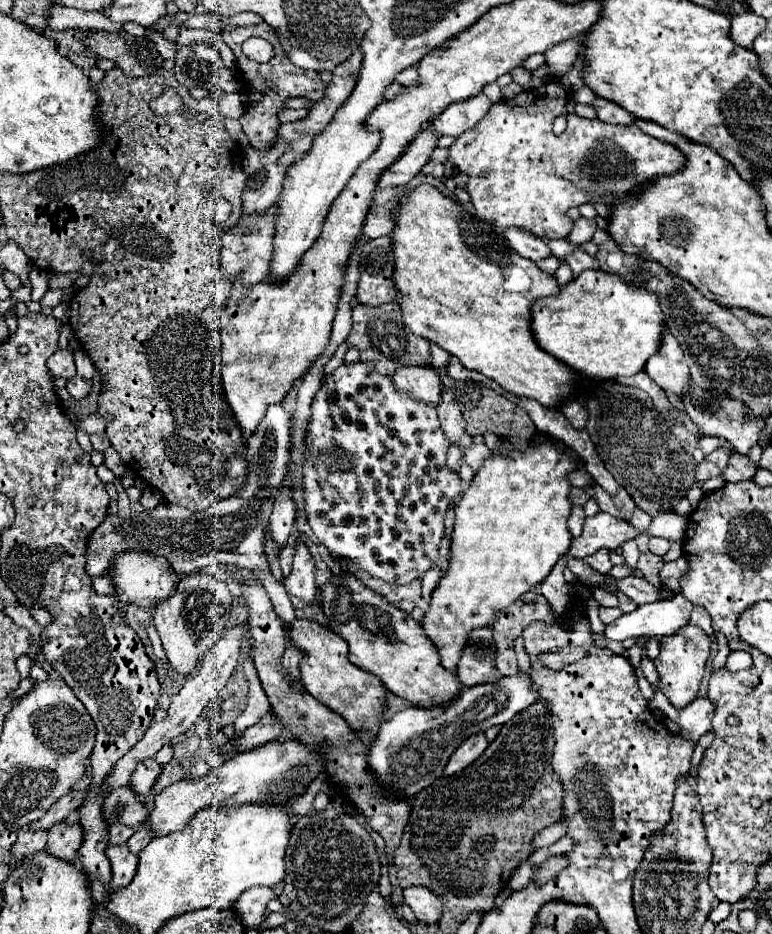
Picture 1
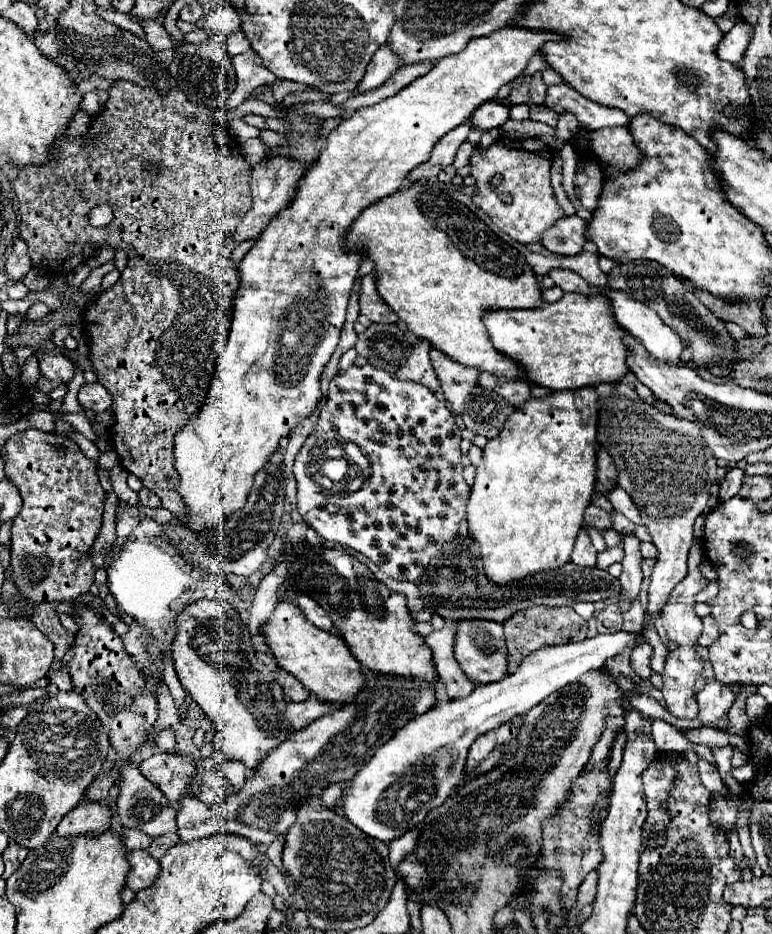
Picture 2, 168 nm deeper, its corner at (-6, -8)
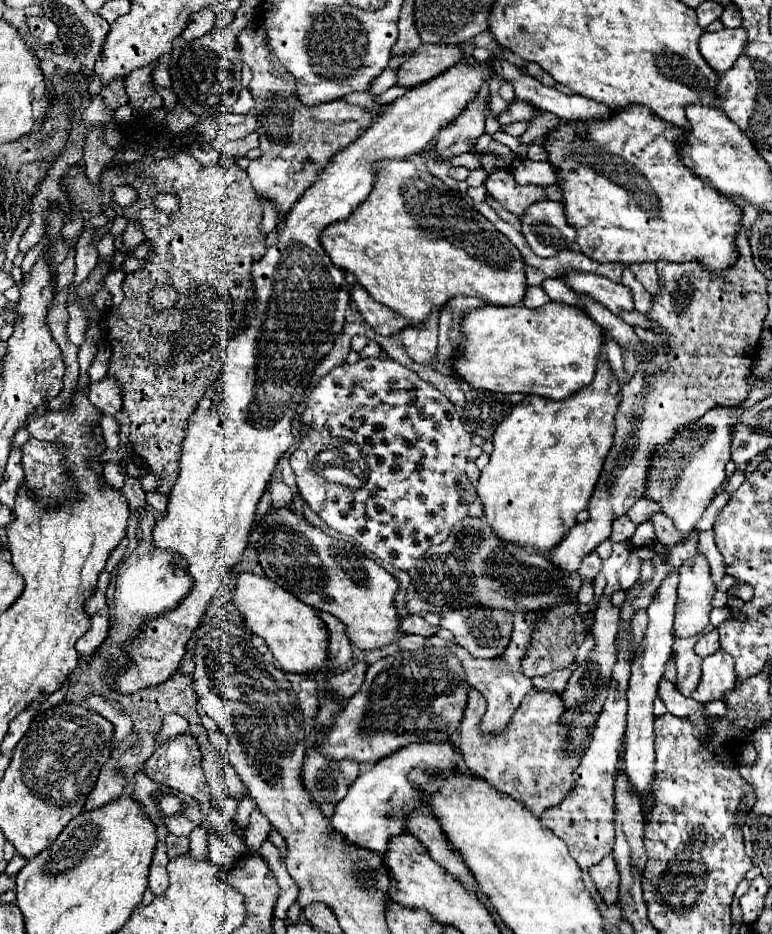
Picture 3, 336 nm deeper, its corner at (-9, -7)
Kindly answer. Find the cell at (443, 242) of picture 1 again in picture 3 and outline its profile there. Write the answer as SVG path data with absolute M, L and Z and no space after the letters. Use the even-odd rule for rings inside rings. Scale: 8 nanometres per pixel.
M404 160L404 162L380 162L380 178L376 178L376 186L372 190L372 194L352 212L352 218L346 218L344 222L336 222L332 226L328 226L328 230L324 230L324 234L320 236L320 244L324 246L324 250L328 250L328 256L332 258L334 266L340 266L342 270L350 272L356 276L356 280L362 284L362 288L366 288L370 292L370 296L384 304L390 306L394 312L398 312L400 316L408 318L412 324L420 324L428 318L432 308L442 308L450 298L454 296L476 296L482 300L488 300L490 304L496 306L520 306L522 298L526 294L526 274L524 274L524 260L518 252L518 248L504 236L500 234L492 222L488 222L480 212L476 212L464 198L460 192L450 190L440 178L432 176L428 170L422 170L422 166L418 166L412 160Z

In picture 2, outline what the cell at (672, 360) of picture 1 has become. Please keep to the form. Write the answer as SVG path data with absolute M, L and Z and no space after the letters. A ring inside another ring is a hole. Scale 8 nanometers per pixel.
M603 291L611 303L617 321L641 343L645 349L661 363L681 363L681 353L683 353L683 343L679 337L659 319L659 315L645 307L643 303L635 301L631 295L623 291Z

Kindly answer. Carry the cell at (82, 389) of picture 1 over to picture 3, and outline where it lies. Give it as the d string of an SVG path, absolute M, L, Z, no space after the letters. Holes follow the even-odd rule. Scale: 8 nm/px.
M112 376L92 382L90 390L88 390L88 398L102 414L114 416L122 410L122 390L120 390L120 384L116 382L116 378L112 378Z

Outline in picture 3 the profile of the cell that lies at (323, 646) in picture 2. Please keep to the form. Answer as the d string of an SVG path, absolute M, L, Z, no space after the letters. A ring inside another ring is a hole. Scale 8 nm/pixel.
M240 572L236 588L230 592L232 604L238 608L240 616L246 622L246 628L262 636L270 652L274 654L276 662L282 666L284 672L296 674L310 674L316 670L326 670L326 642L328 632L324 622L320 620L318 612L300 602L296 596L280 588L266 576L254 572Z

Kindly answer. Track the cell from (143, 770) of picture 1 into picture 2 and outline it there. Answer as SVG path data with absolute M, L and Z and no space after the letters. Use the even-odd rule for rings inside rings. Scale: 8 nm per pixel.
M157 753L139 765L145 779L157 785L169 801L179 801L195 775L193 761L175 753Z

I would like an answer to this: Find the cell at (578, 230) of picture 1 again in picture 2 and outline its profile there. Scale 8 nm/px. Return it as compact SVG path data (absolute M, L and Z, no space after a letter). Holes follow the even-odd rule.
M563 217L541 237L541 243L559 255L577 255L587 247L587 227L589 223L581 217Z

